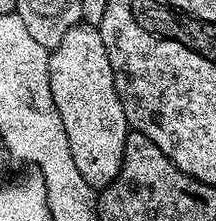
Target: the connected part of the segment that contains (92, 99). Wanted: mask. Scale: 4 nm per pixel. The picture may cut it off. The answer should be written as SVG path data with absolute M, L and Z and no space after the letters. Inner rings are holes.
M79 23L72 27L72 31L68 31L68 35L64 35L64 39L60 39L55 49L49 50L49 54L48 79L52 103L56 103L56 111L60 111L60 123L64 123L64 135L68 135L68 147L72 147L72 160L80 170L80 175L84 175L84 183L100 191L112 183L120 171L128 132L124 107L118 98L112 75L112 63L108 63L108 51L104 51L104 39L95 26Z

